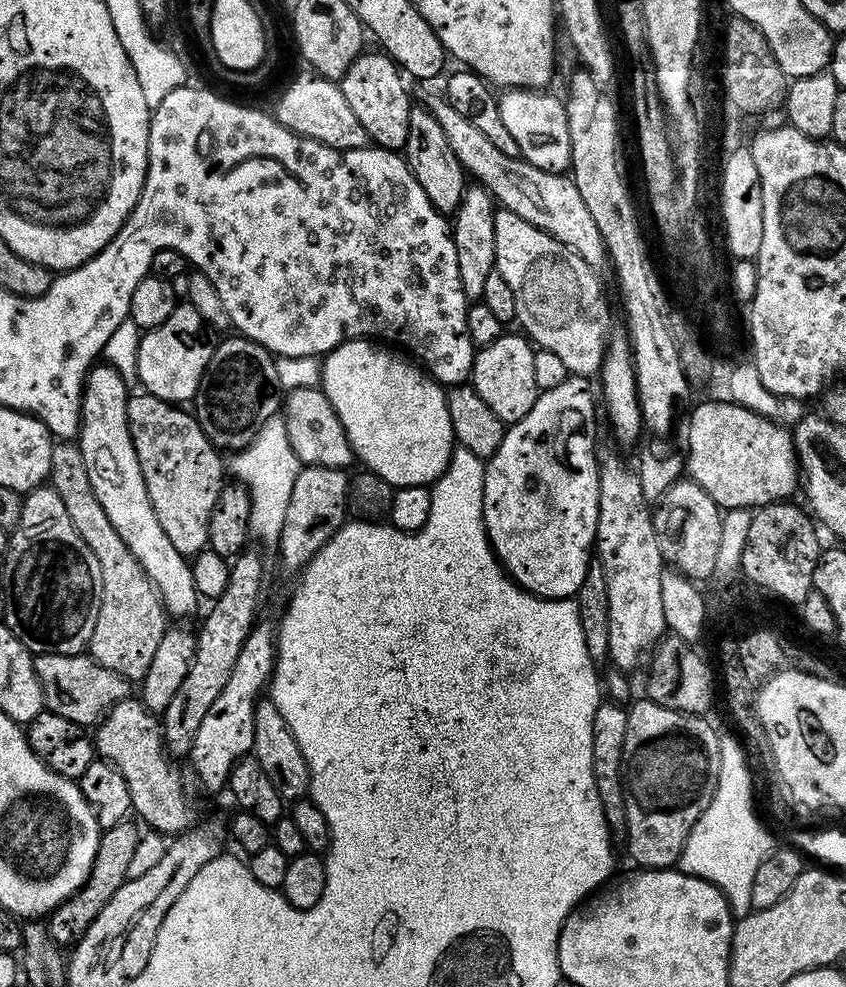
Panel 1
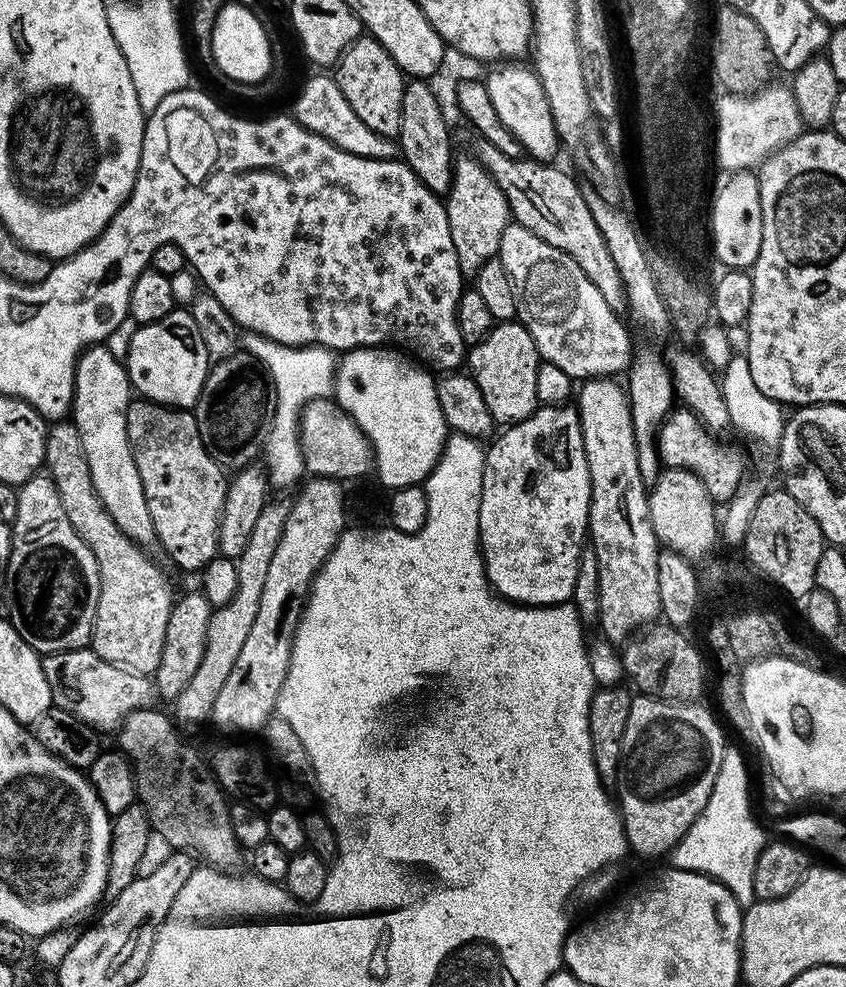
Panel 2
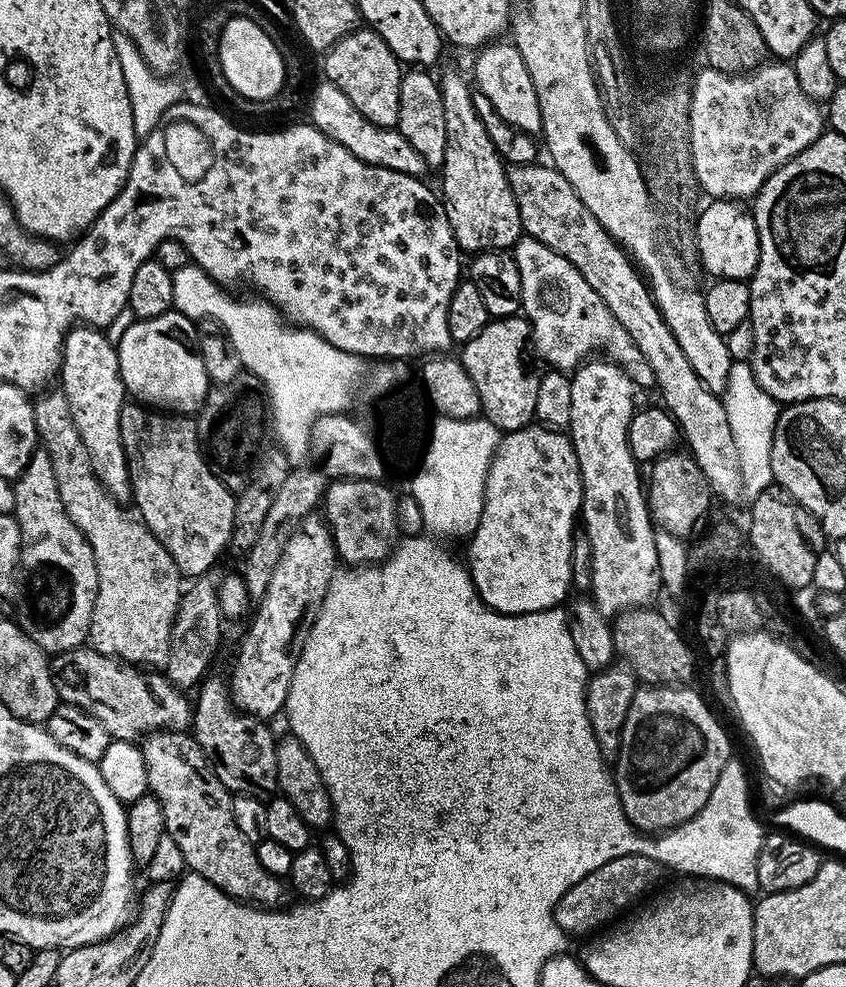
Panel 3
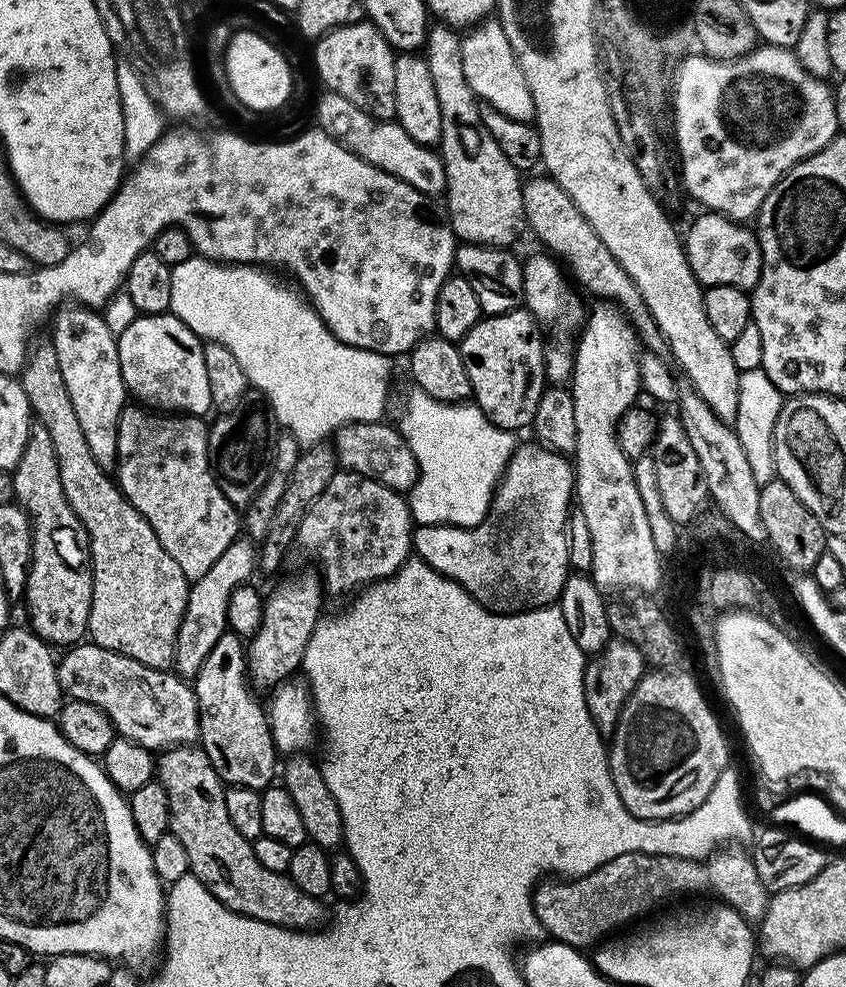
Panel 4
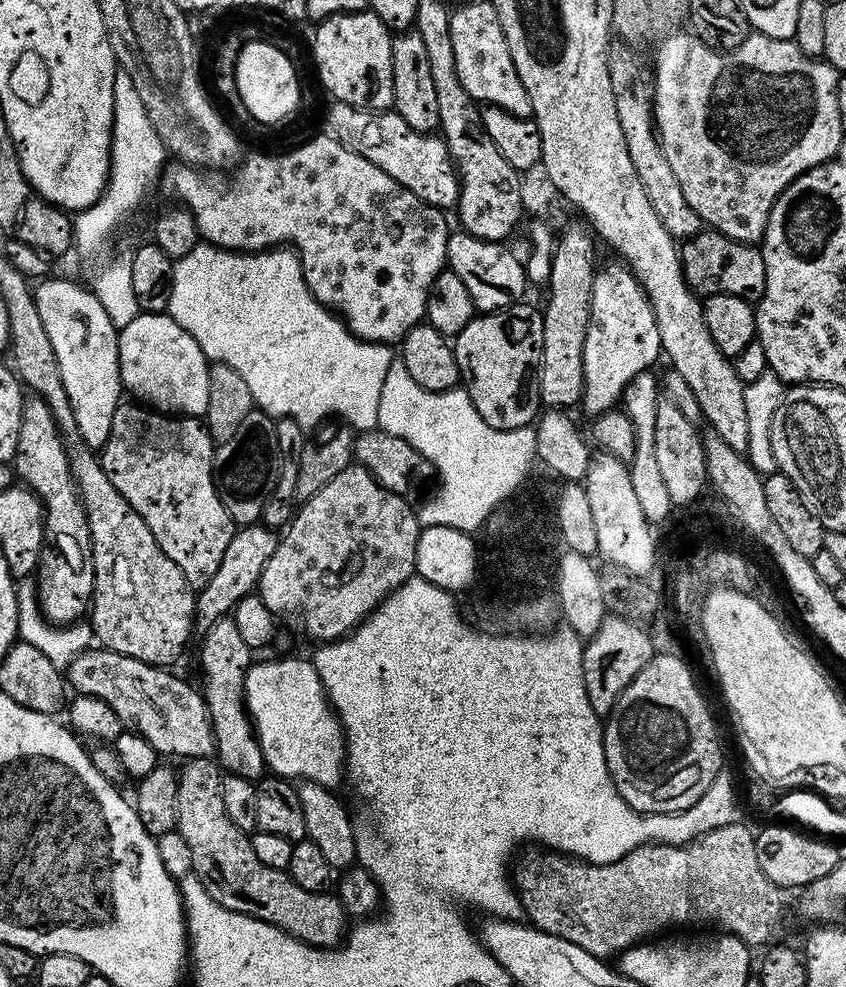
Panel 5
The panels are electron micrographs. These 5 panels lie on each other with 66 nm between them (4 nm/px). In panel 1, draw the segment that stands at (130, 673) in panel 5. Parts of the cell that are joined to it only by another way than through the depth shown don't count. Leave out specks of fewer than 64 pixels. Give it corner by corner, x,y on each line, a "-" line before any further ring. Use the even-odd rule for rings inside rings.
41,652
34,659
34,670
42,686
45,709
62,714
62,718
70,718
70,722
75,724
99,724
119,700
127,700
130,696
130,681
125,676
119,676
114,670
106,670
106,666
87,654
67,656

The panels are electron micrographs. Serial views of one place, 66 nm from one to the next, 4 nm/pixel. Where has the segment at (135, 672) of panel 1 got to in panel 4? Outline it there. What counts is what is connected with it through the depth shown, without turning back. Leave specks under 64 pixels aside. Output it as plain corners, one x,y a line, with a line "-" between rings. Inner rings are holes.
44,342
37,348
35,345
18,373
18,379
22,390
26,390
26,398
35,419
46,430
46,434
50,434
50,442
54,442
54,458
58,458
58,478
62,478
62,494
66,494
70,510
74,510
88,535
92,566
92,605
87,635
91,643
106,650
114,650
126,658
134,658
151,668
171,669
178,626
186,610
190,582
182,574
178,562
174,562
174,558
166,554
150,522
146,522
146,518
142,518
142,514
134,510
134,506
121,492
119,484
106,469
94,462
94,454
90,454
90,446
82,434
82,425
74,414
66,382
62,382
62,366
58,366
56,347
50,342

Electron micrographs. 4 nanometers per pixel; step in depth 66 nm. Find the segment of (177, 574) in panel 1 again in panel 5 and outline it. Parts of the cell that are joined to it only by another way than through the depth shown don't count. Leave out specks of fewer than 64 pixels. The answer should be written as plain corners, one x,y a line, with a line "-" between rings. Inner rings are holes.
41,279
35,285
38,314
58,358
62,386
66,386
66,398
70,398
70,410
74,410
74,422
78,422
78,434
84,445
99,450
110,436
114,410
122,402
118,331
95,292
72,280
50,279

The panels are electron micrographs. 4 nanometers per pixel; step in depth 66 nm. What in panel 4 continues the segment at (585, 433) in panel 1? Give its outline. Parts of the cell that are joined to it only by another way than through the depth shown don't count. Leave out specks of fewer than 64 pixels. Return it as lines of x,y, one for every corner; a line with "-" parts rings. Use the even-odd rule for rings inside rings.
539,442
531,443
521,443
508,460
508,464
504,467
504,474
500,477
500,482
496,485
496,490
492,497
490,522
478,524
474,528
452,528
450,532
452,536
446,537
444,544
436,544
433,548
433,529
431,527
420,526
412,533
412,551
419,559
425,560
431,568
441,572
443,576
448,576
454,582
458,582
478,603
483,604
485,608
492,609
493,612
511,614
521,610
555,605
559,601
560,595
563,592
563,586
570,575
570,565
568,562
568,517
574,508
574,493
576,490
574,464
565,453
557,452

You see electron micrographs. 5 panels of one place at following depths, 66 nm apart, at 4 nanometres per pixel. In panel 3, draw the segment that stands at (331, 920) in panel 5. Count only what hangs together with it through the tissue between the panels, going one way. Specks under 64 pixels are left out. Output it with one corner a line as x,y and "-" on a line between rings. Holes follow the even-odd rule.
187,731
150,732
143,737
140,750
146,760
149,793
156,796
162,806
165,833
170,838
174,838
174,842
178,842
178,850
182,850
184,855
185,869
189,873
206,878
206,882
218,886
218,890
222,890
227,896
253,906
275,909
279,905
276,903
284,896
284,888
286,892
285,881
279,876
262,870
255,847
249,840
242,838
242,830
234,826
233,795
226,790
226,786
222,786
222,782
218,782
218,774
214,774
195,736

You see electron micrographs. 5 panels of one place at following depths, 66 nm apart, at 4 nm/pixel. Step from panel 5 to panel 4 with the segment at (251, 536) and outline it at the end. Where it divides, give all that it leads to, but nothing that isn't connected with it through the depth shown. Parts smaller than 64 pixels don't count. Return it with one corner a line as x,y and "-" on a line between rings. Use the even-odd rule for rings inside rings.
238,538
230,546
226,546
225,552
214,561
210,570
206,570
206,574
202,574
202,578
191,581
172,659
172,668
177,676
194,678
198,670
202,670
202,662
206,662
210,650
214,650
218,638
222,638
222,634
229,631
226,610
230,606
230,594
234,594
239,584
249,583
253,579
252,575
257,575
257,572
257,545
247,538

